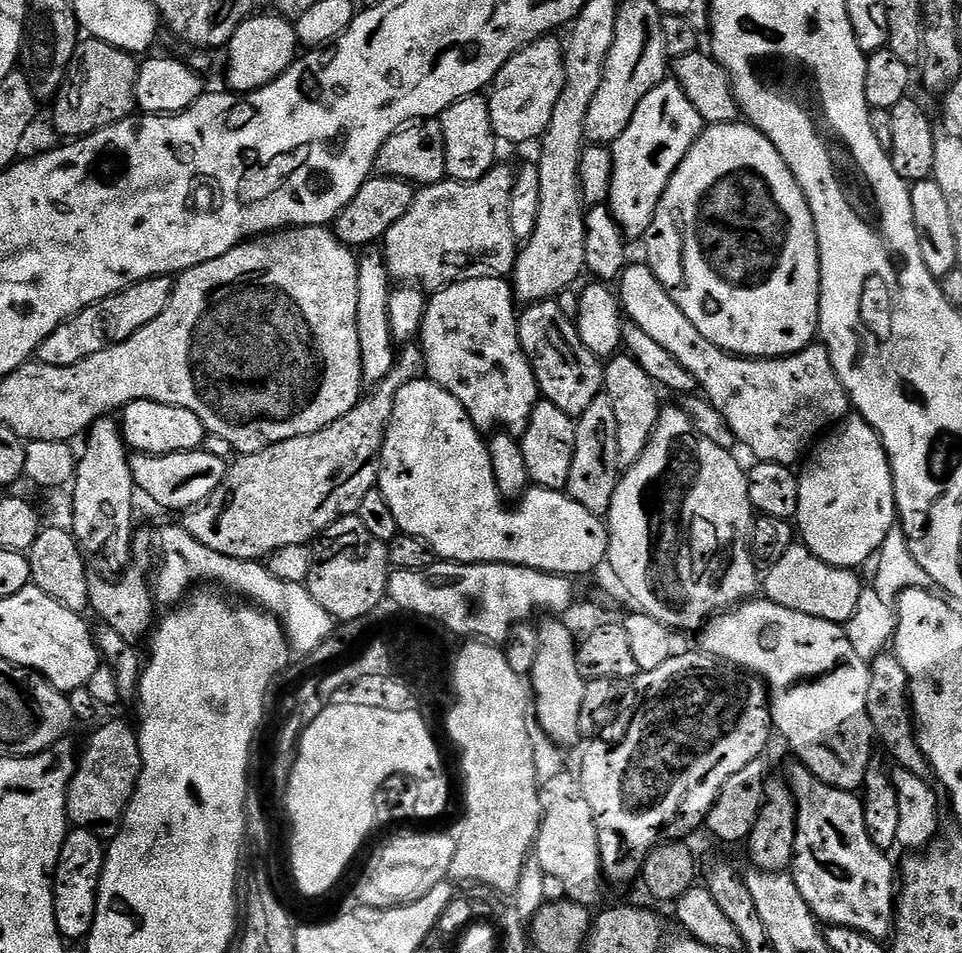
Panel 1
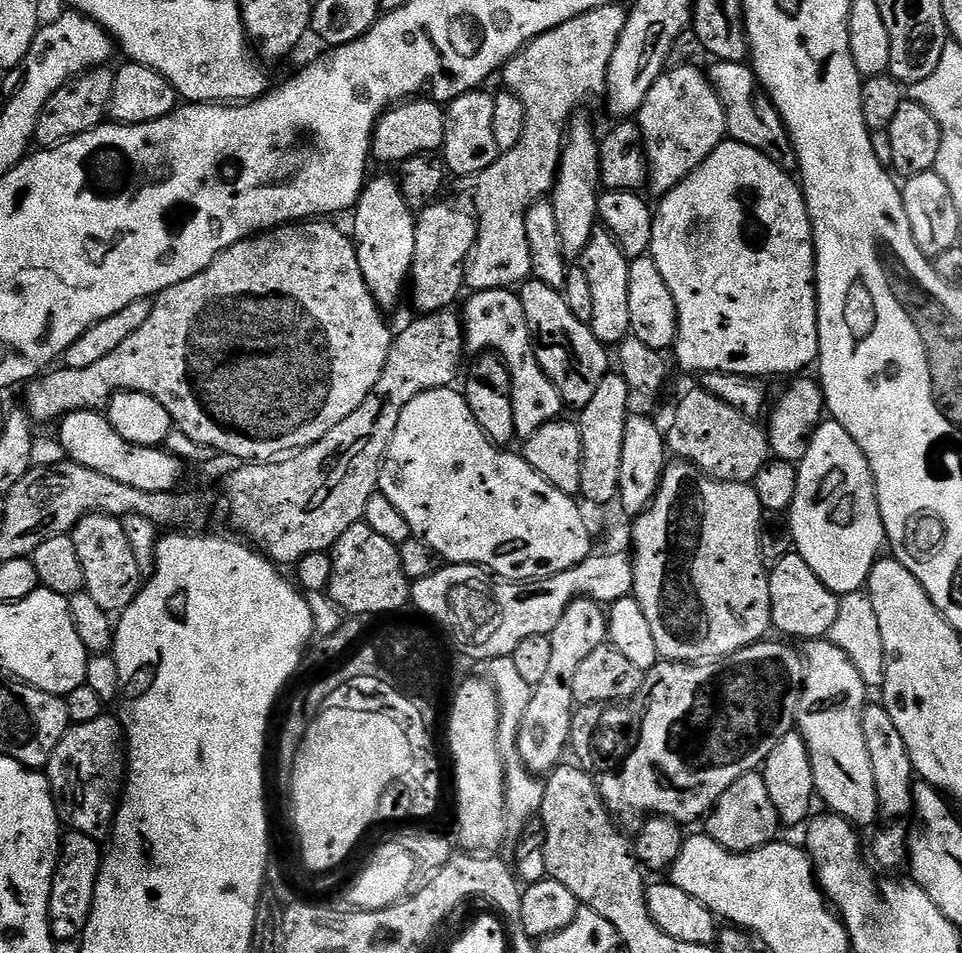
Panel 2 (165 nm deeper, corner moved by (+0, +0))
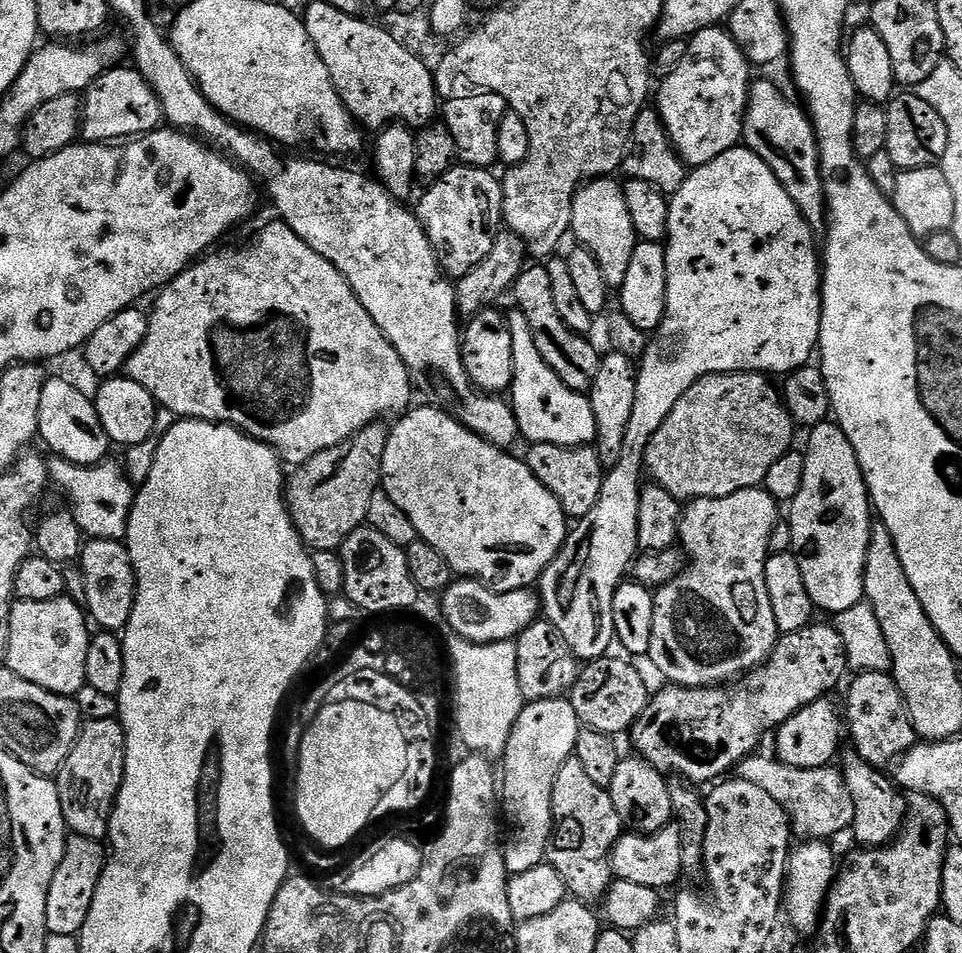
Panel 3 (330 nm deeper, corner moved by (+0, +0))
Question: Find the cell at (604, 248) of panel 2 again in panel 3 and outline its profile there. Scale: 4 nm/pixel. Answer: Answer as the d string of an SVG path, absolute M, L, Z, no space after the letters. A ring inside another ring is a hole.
M601 178L599 180L587 181L576 193L574 198L574 210L572 211L571 235L576 235L575 243L584 248L602 266L602 275L606 278L609 289L618 290L626 278L626 270L630 267L630 258L634 255L634 250L638 243L638 237L634 230L634 222L630 222L630 210L626 210L626 198L624 189L619 183L615 184L615 179Z

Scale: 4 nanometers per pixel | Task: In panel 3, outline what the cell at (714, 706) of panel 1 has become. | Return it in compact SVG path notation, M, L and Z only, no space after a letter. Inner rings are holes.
M813 622L797 632L783 633L777 639L776 649L768 656L767 662L752 669L743 678L737 679L731 685L732 692L727 692L727 687L724 686L711 688L664 686L657 696L655 693L650 700L650 715L641 716L636 722L635 751L650 761L659 772L671 774L673 777L676 775L676 778L683 778L696 786L708 783L711 785L727 777L737 764L753 755L759 749L756 747L759 746L764 732L775 733L780 725L785 724L794 714L798 714L798 710L810 706L810 702L825 699L829 695L828 691L838 687L840 679L844 675L847 677L849 672L846 642L831 623Z

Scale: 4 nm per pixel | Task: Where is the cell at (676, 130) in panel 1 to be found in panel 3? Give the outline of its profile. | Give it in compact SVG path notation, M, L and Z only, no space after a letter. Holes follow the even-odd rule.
M717 26L702 30L688 40L686 58L669 76L660 83L660 97L654 100L662 122L668 131L668 137L676 148L681 160L688 166L709 164L718 154L737 147L744 134L744 112L748 109L748 90L750 87L750 65L744 51L734 42L734 38L723 27Z

